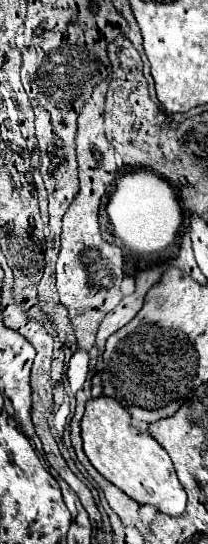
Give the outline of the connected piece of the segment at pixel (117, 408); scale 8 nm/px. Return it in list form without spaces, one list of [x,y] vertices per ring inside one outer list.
[[[105,395],[89,399],[81,421],[85,455],[107,481],[111,481],[139,505],[151,505],[171,517],[181,515],[185,511],[187,495],[175,475],[171,457],[149,433],[135,431],[129,419],[129,413],[115,399]]]

